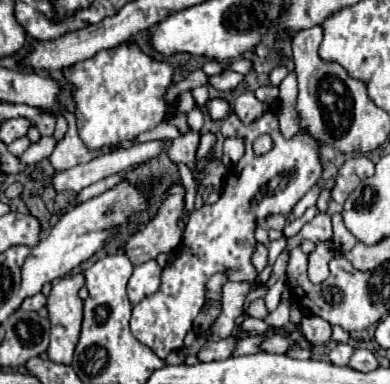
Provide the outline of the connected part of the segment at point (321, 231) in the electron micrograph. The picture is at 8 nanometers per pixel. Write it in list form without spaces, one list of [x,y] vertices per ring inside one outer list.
[[[317,213],[313,217],[313,221],[309,221],[295,237],[291,237],[287,241],[287,249],[293,249],[295,245],[299,245],[303,239],[309,239],[313,243],[321,243],[321,241],[331,241],[333,237],[333,227],[331,227],[331,217],[327,213]]]

